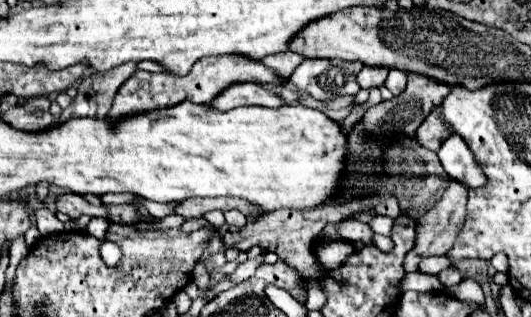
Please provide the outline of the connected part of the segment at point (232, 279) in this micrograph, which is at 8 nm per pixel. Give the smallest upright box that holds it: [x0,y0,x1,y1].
[207,251,267,299]

